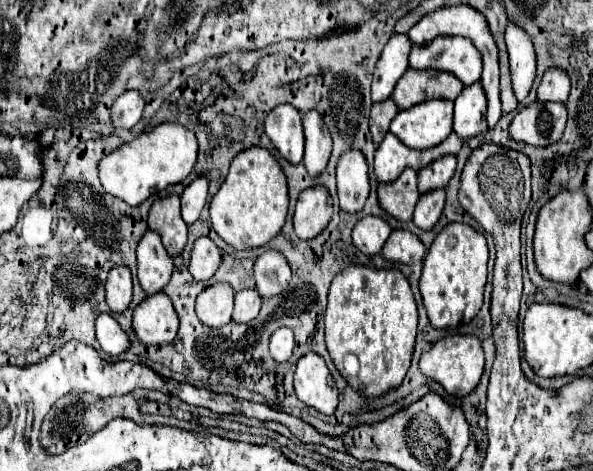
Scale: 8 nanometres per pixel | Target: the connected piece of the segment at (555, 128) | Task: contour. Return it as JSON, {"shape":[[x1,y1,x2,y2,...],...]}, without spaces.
{"shape":[[536,101,524,107,514,117,508,133,512,141,548,147,562,137,564,125,566,125,566,105,560,103,540,105,540,101]]}

